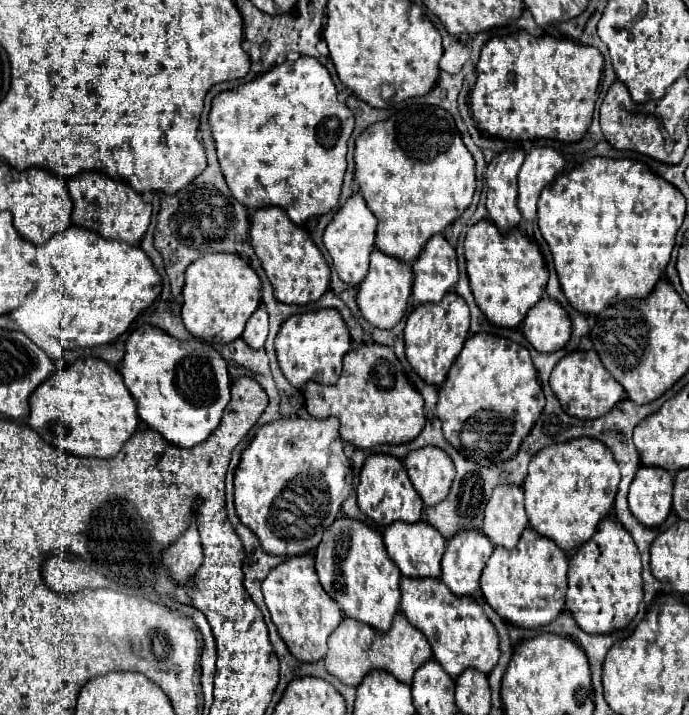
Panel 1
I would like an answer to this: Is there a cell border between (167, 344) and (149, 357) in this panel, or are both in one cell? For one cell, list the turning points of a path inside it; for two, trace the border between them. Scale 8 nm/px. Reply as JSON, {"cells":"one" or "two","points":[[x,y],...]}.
{"cells":"one","points":[[162,360]]}

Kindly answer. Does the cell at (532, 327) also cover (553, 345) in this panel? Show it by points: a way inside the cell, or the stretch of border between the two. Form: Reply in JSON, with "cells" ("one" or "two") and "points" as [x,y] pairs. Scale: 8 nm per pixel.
{"cells":"one","points":[[542,336]]}

